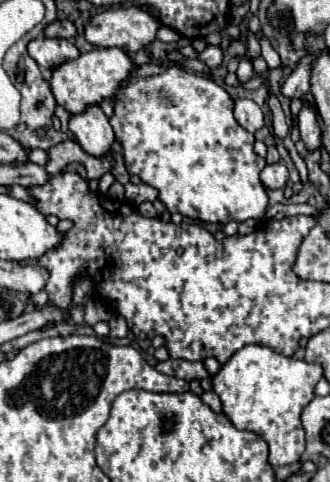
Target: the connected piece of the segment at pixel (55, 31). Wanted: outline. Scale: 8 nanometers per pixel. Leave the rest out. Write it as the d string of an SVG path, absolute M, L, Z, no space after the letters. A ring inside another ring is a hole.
M53 20L51 24L45 26L43 34L49 38L73 38L75 26L69 20Z

